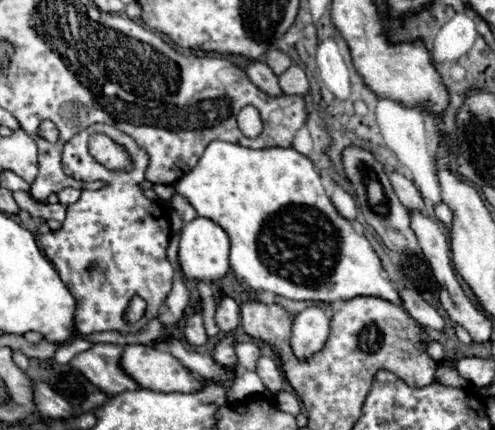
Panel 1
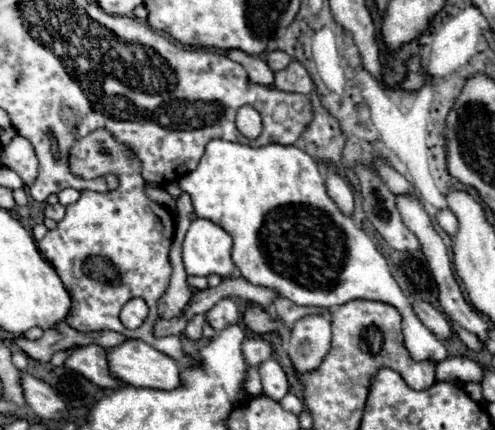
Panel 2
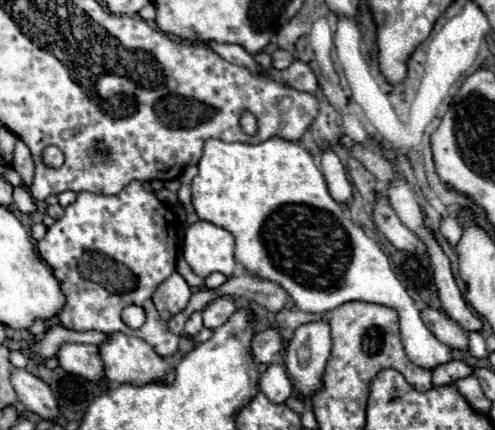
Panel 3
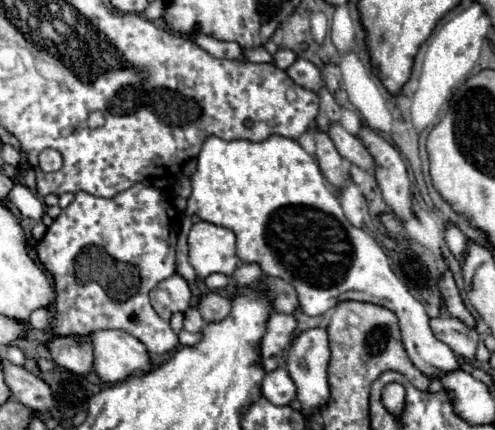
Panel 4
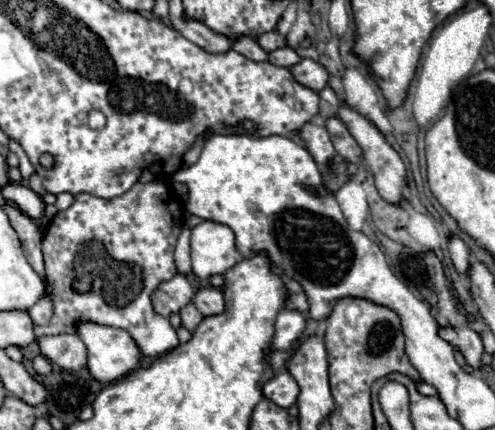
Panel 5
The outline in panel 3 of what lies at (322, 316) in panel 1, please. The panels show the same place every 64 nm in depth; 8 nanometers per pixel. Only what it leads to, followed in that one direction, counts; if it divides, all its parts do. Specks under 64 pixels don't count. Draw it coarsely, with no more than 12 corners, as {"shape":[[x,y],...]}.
{"shape":[[304,324],[286,350],[286,370],[306,400],[322,390],[330,326]]}

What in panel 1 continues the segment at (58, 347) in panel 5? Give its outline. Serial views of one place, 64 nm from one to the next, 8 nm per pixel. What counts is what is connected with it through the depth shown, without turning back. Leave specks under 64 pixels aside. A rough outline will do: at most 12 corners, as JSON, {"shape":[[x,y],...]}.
{"shape":[[92,344],[74,356],[96,388],[110,396],[140,386],[118,366],[124,348]]}

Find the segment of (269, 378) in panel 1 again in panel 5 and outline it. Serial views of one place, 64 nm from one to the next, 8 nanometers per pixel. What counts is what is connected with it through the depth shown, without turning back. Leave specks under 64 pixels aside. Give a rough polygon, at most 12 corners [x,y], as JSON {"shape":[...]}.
{"shape":[[286,370],[268,380],[264,396],[280,408],[296,404],[300,392]]}

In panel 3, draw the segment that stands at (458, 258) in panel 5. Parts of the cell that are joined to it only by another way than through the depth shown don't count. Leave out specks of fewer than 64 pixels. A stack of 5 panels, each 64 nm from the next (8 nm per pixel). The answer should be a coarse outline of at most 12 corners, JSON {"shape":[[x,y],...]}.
{"shape":[[442,218],[440,232],[452,248],[460,242],[462,226],[456,218]]}

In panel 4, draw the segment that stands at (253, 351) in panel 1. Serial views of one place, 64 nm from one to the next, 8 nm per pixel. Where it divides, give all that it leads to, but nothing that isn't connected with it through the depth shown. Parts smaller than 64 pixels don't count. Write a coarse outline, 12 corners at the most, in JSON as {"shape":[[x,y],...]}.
{"shape":[[272,314],[262,338],[262,358],[286,350],[298,322],[292,314]]}

